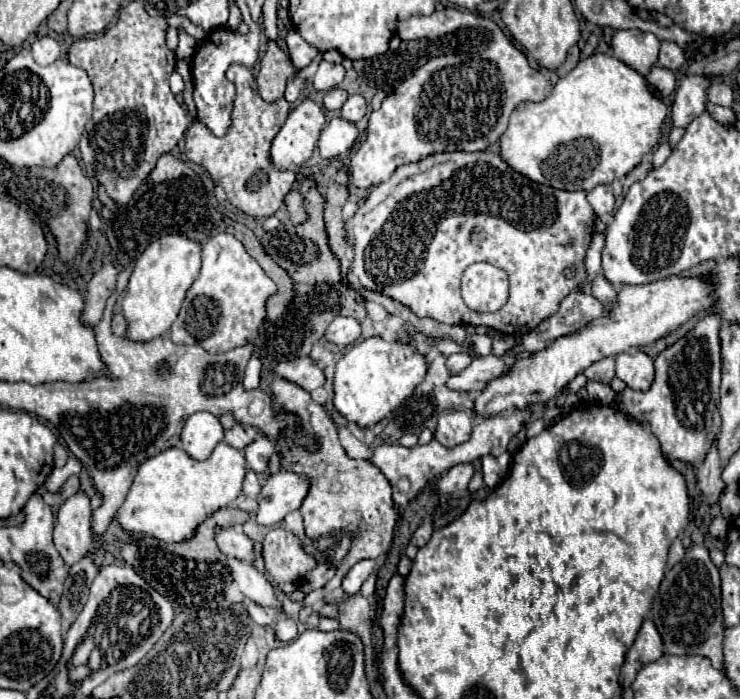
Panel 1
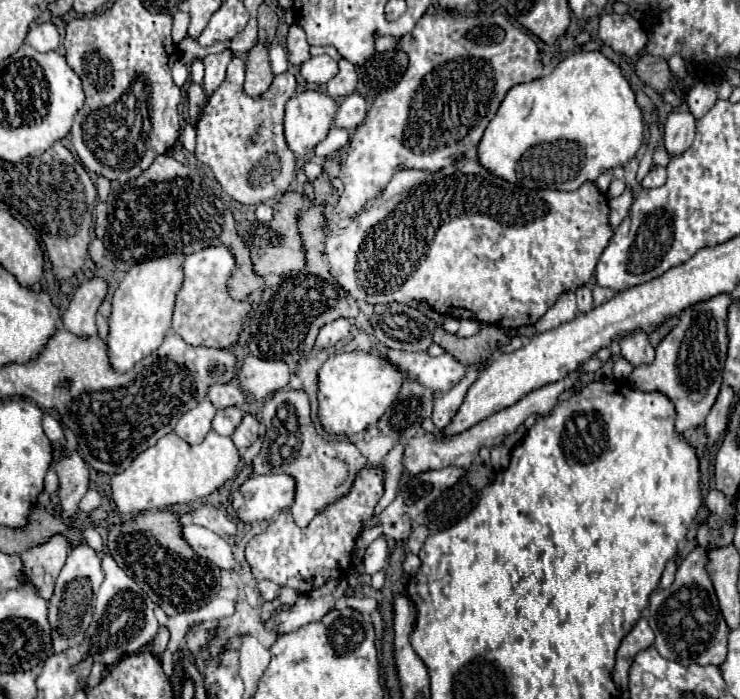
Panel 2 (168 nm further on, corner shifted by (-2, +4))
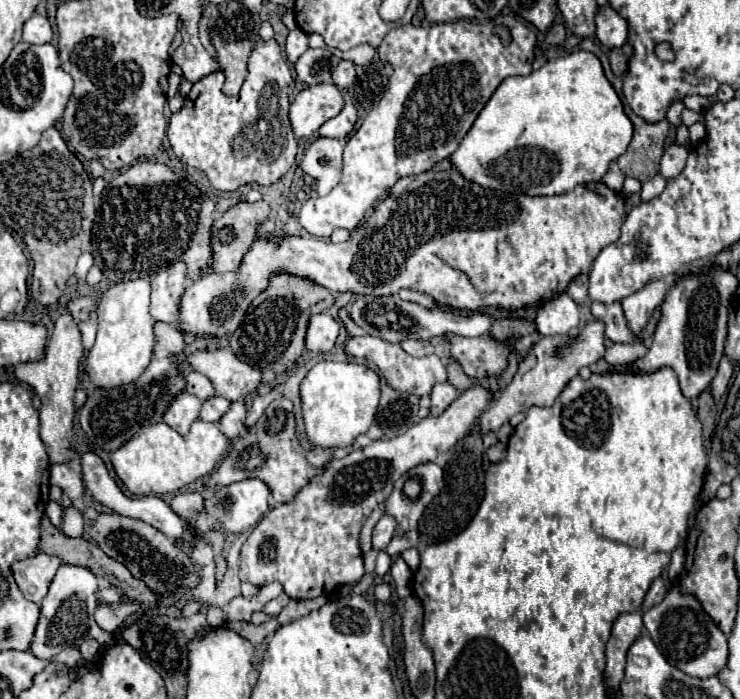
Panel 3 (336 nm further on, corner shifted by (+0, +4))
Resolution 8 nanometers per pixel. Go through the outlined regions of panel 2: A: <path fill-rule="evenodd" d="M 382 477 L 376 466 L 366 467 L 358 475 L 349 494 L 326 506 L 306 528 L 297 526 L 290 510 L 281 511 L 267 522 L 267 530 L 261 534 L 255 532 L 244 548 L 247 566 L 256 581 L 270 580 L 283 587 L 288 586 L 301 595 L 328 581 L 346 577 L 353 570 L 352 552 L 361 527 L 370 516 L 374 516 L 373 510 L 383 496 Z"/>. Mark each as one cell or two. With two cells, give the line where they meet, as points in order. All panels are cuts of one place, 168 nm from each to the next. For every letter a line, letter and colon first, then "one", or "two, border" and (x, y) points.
A: one

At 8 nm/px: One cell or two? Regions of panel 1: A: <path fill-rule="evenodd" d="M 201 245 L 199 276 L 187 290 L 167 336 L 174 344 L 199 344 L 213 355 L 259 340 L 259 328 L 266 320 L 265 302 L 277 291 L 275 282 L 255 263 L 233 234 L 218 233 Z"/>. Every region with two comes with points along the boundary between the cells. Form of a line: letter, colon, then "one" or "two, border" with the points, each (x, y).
A: one

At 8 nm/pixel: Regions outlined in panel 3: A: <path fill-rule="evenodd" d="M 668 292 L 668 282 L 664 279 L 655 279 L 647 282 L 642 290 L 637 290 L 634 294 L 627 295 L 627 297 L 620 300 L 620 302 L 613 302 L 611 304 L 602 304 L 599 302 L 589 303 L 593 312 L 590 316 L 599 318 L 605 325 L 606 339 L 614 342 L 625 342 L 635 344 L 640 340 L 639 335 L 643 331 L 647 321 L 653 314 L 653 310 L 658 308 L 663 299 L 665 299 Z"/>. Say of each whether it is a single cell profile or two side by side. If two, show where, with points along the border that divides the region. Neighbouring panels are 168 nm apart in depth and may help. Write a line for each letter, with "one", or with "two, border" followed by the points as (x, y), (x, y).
A: two, border (620, 302), (628, 327), (638, 336)

